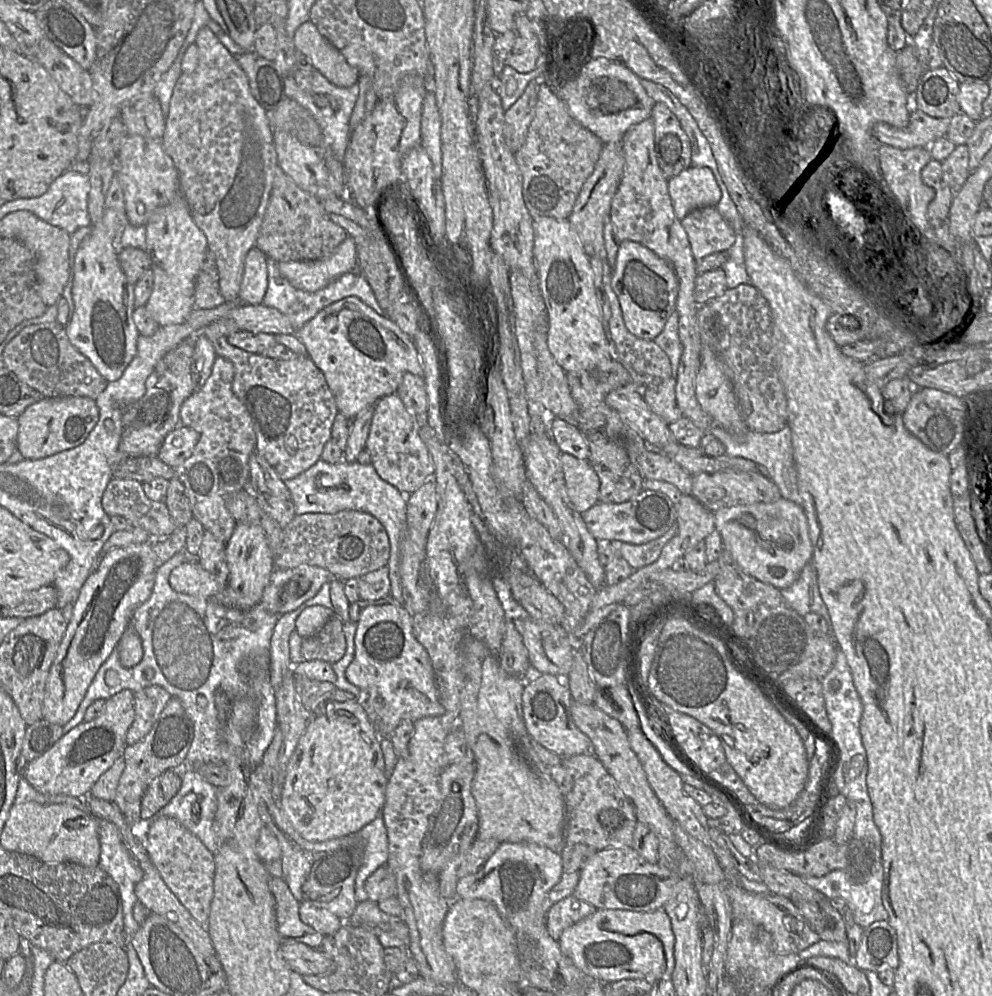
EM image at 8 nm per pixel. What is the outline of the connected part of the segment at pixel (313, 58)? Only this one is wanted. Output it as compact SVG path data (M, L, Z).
M307 21L300 25L292 39L296 50L304 54L332 84L349 87L358 81L359 72L312 22Z

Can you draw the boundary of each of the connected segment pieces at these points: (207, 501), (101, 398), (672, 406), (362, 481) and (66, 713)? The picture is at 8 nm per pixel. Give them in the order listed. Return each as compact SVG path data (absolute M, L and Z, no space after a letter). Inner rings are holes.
M217 356L208 380L182 403L179 424L194 429L200 438L191 456L174 470L175 477L185 487L193 519L202 523L205 530L224 545L231 538L236 526L226 507L226 500L231 494L243 489L248 482L248 461L256 444L251 417L245 405L232 391L233 377L233 364Z
M239 299L225 302L213 309L193 309L186 321L181 324L172 324L159 327L150 336L139 335L137 338L136 354L125 368L122 376L115 381L108 382L106 389L95 399L99 408L100 421L104 421L109 431L113 431L113 421L120 421L120 406L123 403L141 398L146 392L145 382L154 371L157 363L173 348L177 347L186 339L194 339L201 335L199 330L211 324L215 320L225 318L236 306L242 304Z
M668 378L660 385L645 387L642 397L650 410L660 417L666 424L670 424L682 417L675 397L675 378Z
M319 460L299 476L284 481L294 503L297 515L305 513L332 514L342 510L355 510L374 516L385 528L390 542L390 555L387 563L390 580L390 593L395 605L404 607L399 572L399 544L405 533L407 495L383 480L371 463L360 464L328 463Z
M176 529L164 537L152 537L150 541L115 548L104 554L96 569L89 575L73 603L73 612L63 635L57 654L49 670L45 684L42 718L63 727L76 713L85 693L100 666L118 646L134 612L149 597L157 569L185 547L186 532Z

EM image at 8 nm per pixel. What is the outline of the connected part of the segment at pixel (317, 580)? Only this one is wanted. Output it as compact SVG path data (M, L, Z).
M315 566L275 568L257 605L271 614L287 613L312 599L324 584L335 579L330 571Z

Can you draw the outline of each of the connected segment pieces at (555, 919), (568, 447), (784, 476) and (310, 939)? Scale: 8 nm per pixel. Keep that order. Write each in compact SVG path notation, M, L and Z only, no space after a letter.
M571 895L554 903L548 909L546 925L549 934L558 940L563 931L592 915L596 907Z
M560 417L549 419L548 431L561 453L588 460L589 449L579 429Z
M712 424L708 432L725 445L726 455L747 459L755 462L756 465L761 465L766 470L766 475L777 486L781 498L801 505L797 468L793 457L791 429L788 424L780 431L774 433L746 430L741 434L730 434L715 424Z
M272 877L269 878L269 884L276 903L276 919L281 942L293 941L311 948L319 948L326 936L300 920L300 903L295 899L284 879Z

